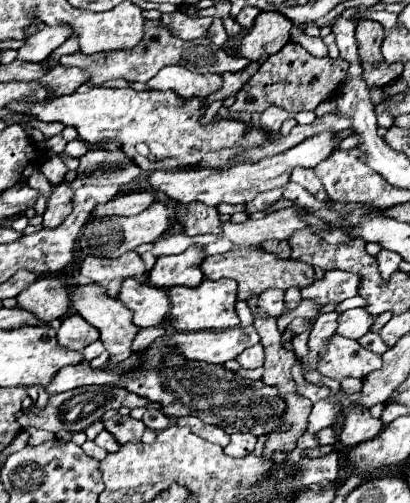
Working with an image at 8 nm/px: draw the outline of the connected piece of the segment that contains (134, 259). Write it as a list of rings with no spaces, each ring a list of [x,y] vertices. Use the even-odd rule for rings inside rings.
[[[135,251],[123,253],[117,259],[101,259],[89,255],[81,263],[81,275],[89,277],[91,283],[105,287],[111,297],[119,293],[123,279],[135,277],[137,281],[141,281],[143,273],[145,273],[145,265]]]

